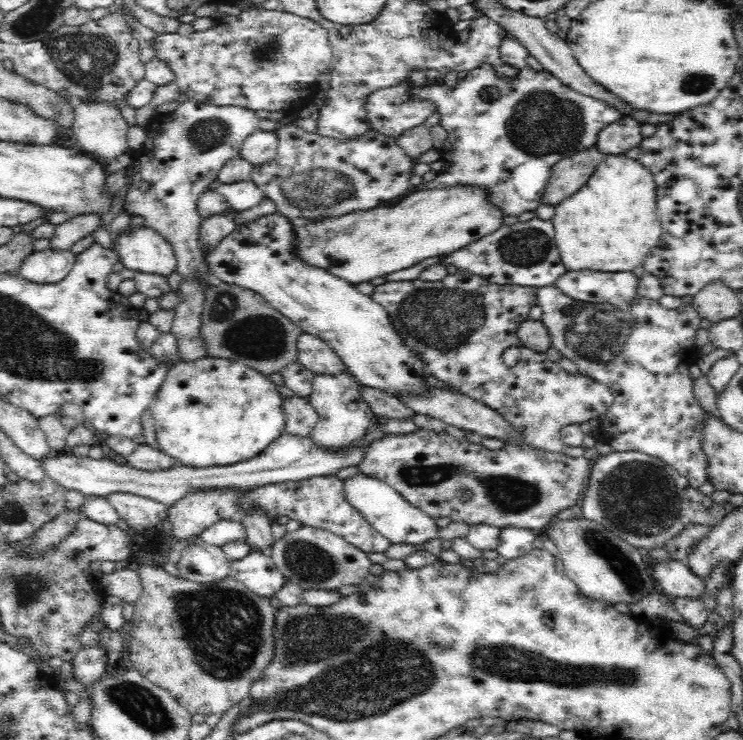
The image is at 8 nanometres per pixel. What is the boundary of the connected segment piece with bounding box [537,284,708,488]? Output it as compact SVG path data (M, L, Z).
M555 284L537 288L537 305L542 309L541 321L550 335L551 346L554 346L562 357L572 360L578 367L580 373L589 376L592 380L599 382L599 384L605 385L614 396L614 402L611 407L604 412L604 414L599 416L600 424L596 431L596 439L599 442L608 444L614 452L638 451L666 461L666 464L675 468L683 477L688 479L691 487L698 488L708 480L707 460L701 449L701 436L703 435L701 434L701 422L707 419L708 413L702 409L700 403L695 399L692 390L693 379L688 373L688 368L695 363L699 356L698 348L696 347L696 333L698 332L698 328L700 328L700 321L702 321L702 319L694 309L691 311L686 309L684 312L678 312L677 309L666 309L655 300L644 297L640 298L640 296L638 296L638 300L639 302L632 304L627 311L620 311L620 309L616 309L616 307L610 303L585 303L571 299Z

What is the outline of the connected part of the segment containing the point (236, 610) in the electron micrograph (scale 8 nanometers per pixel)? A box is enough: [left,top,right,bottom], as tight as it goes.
[128,565,277,715]

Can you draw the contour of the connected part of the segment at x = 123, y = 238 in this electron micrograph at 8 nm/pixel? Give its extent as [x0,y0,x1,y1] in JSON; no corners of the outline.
[114,228,177,277]

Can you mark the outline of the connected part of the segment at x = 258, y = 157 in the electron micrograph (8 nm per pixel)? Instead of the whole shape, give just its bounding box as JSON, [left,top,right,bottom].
[240,129,278,166]

